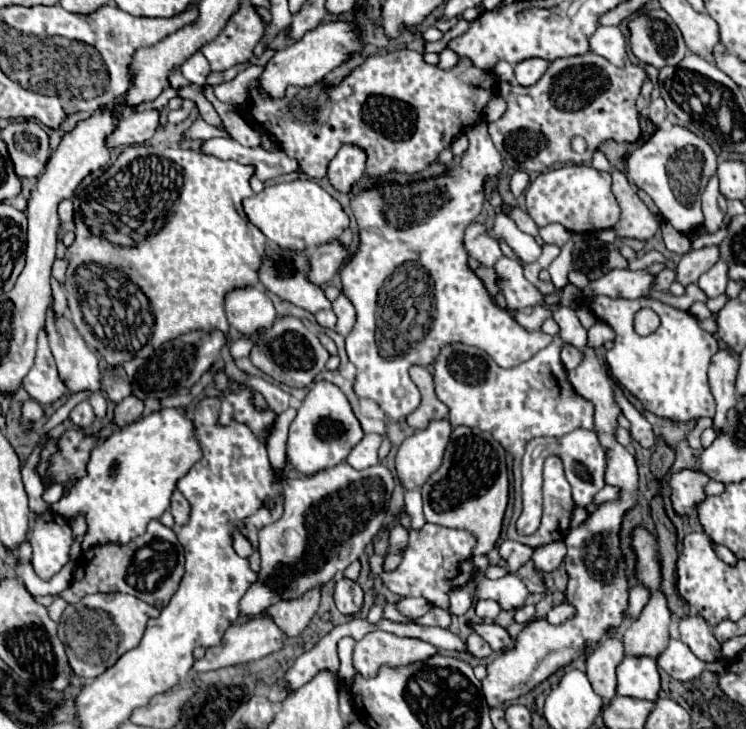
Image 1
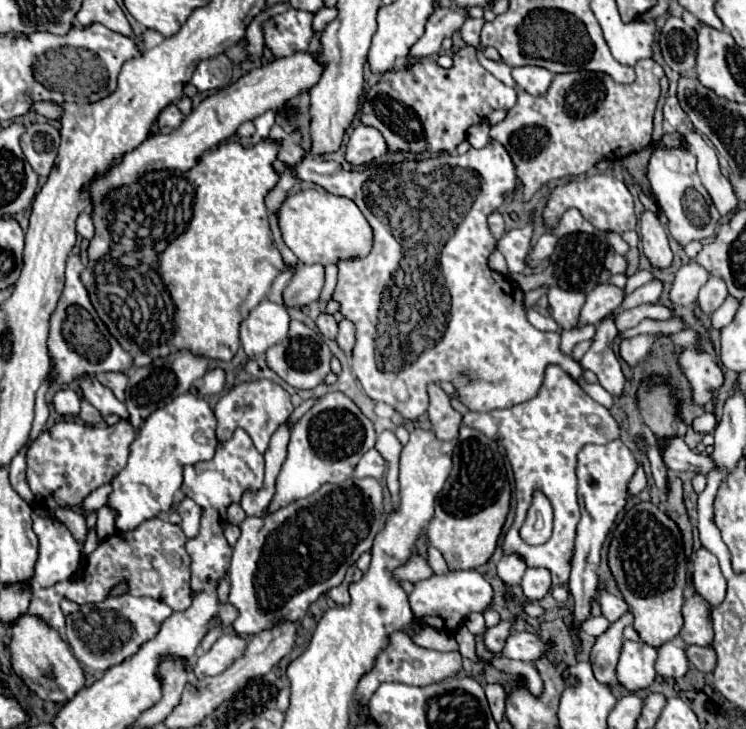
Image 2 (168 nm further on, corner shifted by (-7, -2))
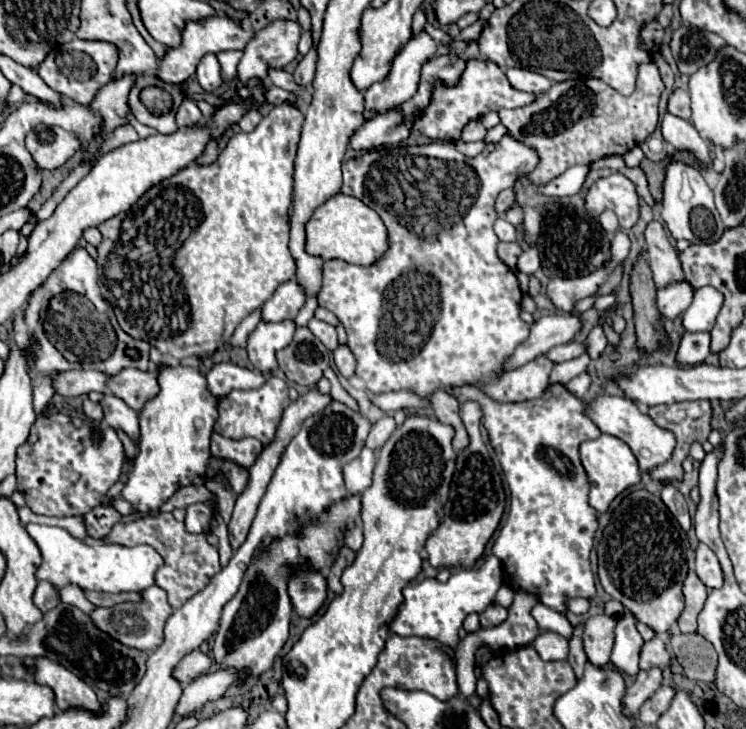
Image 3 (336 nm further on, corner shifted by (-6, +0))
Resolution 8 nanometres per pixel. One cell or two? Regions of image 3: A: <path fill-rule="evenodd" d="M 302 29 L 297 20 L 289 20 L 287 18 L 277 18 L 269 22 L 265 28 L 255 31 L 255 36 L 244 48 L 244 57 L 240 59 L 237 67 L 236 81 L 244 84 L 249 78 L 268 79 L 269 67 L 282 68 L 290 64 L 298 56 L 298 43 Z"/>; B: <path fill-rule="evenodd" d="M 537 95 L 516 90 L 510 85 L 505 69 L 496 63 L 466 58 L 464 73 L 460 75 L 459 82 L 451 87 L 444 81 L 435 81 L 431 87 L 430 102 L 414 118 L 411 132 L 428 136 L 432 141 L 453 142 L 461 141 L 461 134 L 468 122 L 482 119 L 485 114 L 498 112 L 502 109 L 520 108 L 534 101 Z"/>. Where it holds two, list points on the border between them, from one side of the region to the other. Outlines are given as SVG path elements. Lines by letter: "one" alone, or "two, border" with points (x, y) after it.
A: one
B: one

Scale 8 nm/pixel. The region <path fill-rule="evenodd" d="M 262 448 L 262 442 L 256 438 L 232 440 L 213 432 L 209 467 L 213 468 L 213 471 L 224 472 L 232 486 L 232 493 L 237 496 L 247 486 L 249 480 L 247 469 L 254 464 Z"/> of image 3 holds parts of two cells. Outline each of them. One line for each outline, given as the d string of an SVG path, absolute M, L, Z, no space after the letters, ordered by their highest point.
M213 432L210 457L230 462L241 469L248 469L249 466L254 464L262 448L262 442L256 438L245 437L232 440Z
M211 458L209 460L209 467L213 468L213 471L224 472L225 477L228 478L230 486L232 486L232 493L234 496L239 495L247 486L249 475L247 469L241 469L230 462Z

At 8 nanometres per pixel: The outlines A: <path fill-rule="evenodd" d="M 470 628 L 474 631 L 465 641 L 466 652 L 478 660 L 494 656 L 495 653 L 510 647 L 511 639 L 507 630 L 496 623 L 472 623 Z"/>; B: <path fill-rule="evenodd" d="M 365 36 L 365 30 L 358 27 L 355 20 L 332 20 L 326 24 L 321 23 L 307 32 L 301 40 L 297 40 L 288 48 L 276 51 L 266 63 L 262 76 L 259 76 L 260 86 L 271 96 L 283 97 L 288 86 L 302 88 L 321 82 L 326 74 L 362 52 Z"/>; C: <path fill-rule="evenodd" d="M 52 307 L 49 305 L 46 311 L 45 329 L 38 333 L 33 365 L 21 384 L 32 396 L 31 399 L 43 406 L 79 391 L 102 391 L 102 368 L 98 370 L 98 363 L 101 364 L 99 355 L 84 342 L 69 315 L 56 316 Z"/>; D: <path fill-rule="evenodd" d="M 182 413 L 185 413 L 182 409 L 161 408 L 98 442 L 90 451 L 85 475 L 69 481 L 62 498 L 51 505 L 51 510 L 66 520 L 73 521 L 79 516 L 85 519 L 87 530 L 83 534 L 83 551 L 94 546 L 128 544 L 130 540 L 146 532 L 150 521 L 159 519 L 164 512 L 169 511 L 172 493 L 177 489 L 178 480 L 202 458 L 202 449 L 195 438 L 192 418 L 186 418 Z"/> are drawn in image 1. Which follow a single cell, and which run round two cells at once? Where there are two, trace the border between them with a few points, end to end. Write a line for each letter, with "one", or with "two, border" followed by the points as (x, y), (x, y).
A: two, border (473, 632), (477, 633), (494, 653)
B: one
C: two, border (45, 329), (48, 347), (51, 351), (58, 376), (71, 393)
D: one

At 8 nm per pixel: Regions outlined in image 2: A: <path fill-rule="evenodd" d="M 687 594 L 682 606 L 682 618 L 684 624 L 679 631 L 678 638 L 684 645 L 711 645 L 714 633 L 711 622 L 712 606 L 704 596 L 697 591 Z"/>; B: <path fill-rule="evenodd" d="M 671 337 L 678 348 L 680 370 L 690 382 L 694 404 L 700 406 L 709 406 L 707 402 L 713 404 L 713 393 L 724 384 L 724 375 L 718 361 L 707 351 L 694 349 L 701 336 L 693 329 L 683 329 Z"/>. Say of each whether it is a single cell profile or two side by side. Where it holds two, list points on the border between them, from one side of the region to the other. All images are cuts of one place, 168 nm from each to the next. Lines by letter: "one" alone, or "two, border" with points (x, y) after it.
A: one
B: one

